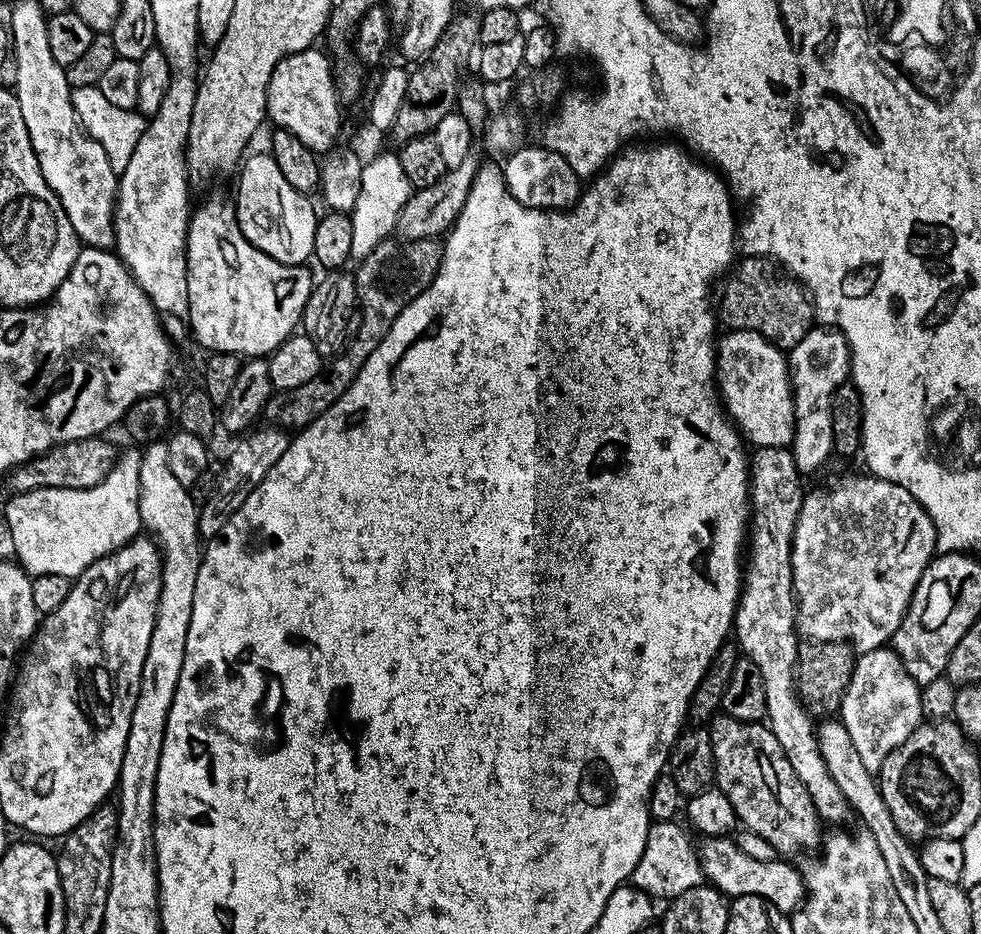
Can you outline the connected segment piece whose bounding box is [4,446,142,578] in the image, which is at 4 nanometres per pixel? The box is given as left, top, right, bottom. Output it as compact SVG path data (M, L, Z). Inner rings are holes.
M131 446L119 453L116 465L106 474L102 482L86 490L66 490L65 488L39 488L13 495L12 501L4 508L4 520L12 535L15 559L21 568L32 576L42 574L62 574L73 578L80 576L92 563L115 552L117 548L135 540L141 535L140 523L140 473L141 449Z

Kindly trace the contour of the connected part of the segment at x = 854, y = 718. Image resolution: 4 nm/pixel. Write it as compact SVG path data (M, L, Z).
M891 647L875 648L856 656L856 665L840 703L838 719L846 726L868 768L879 769L884 757L902 746L912 731L920 727L920 690L921 685L912 681L904 663L896 657Z

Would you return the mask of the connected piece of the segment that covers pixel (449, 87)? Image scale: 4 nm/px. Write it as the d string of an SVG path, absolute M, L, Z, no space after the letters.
M453 15L438 46L434 46L428 57L419 61L409 71L406 98L402 98L402 106L398 106L398 118L394 118L394 126L390 133L391 139L396 139L397 145L435 133L438 122L442 122L442 118L446 118L446 114L450 114L457 107L458 97L462 91L460 67L467 62L472 47L474 52L480 44L480 16L460 15Z

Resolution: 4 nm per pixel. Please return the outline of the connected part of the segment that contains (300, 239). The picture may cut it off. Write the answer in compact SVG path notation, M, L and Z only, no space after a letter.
M264 151L257 156L250 156L239 169L240 181L236 184L236 196L234 195L240 233L270 258L283 264L303 265L304 259L309 259L314 250L318 212L312 209L312 204L308 201L311 199L305 193L294 190L294 186L282 178L282 170L278 170L278 162L274 162L271 154Z

